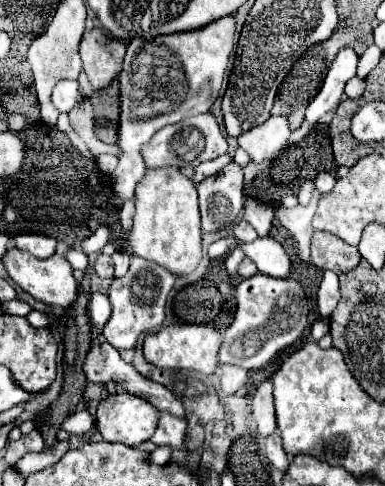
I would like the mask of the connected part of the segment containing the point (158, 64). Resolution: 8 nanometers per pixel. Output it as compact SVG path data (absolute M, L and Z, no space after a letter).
M225 16L217 22L211 22L201 30L159 36L153 40L143 38L131 40L125 54L123 70L119 74L121 82L119 148L123 150L123 154L119 156L119 166L111 176L113 188L123 200L127 200L135 192L137 182L147 172L139 152L141 146L149 142L149 138L163 126L181 122L195 114L209 112L219 94L233 46L235 46L233 16Z

